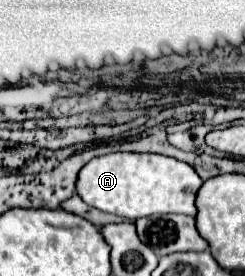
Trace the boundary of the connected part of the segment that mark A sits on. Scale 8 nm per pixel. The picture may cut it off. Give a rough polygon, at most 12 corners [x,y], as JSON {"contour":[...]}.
{"contour":[[115,152],[79,172],[93,208],[195,216],[203,180],[161,154]]}

